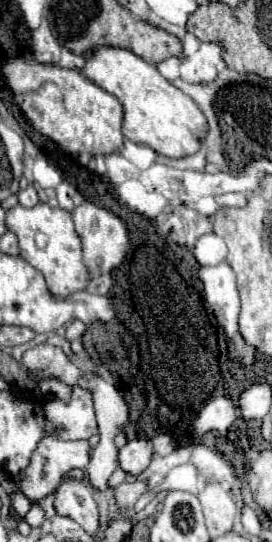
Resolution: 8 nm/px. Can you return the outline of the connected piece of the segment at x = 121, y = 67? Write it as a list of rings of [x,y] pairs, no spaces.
[[[99,47],[87,59],[81,73],[123,103],[123,135],[129,141],[147,145],[169,159],[183,159],[199,151],[201,139],[207,135],[205,115],[199,111],[195,101],[171,85],[155,65],[143,61],[127,49]]]

